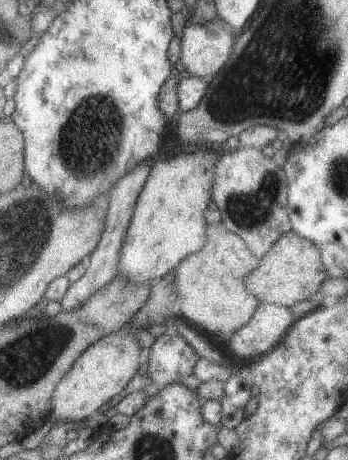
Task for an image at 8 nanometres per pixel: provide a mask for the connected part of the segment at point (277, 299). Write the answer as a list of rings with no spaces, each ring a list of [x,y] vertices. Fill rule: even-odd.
[[[291,230],[282,234],[273,248],[260,258],[259,268],[245,278],[245,286],[260,303],[291,307],[295,302],[309,300],[313,294],[321,291],[321,285],[327,279],[329,276],[321,262],[319,248]]]

